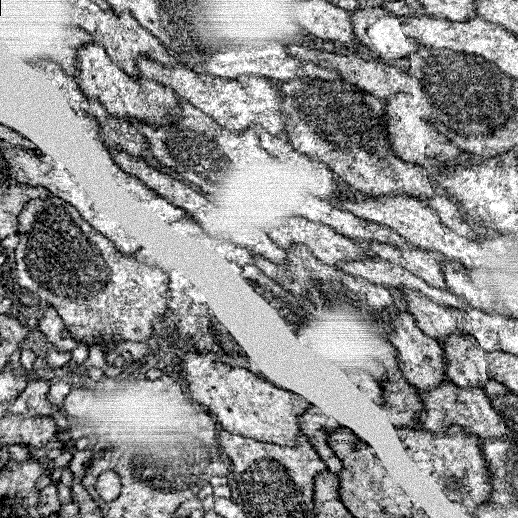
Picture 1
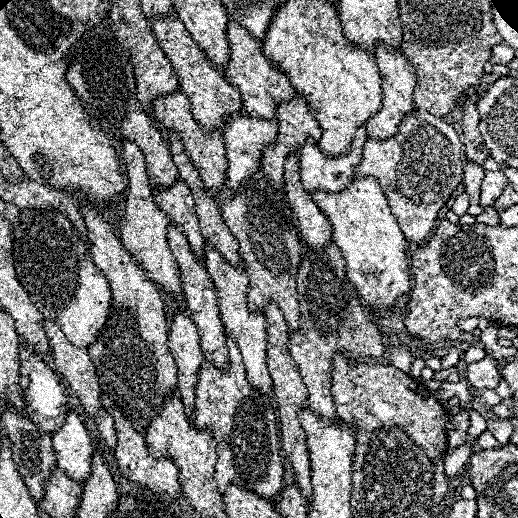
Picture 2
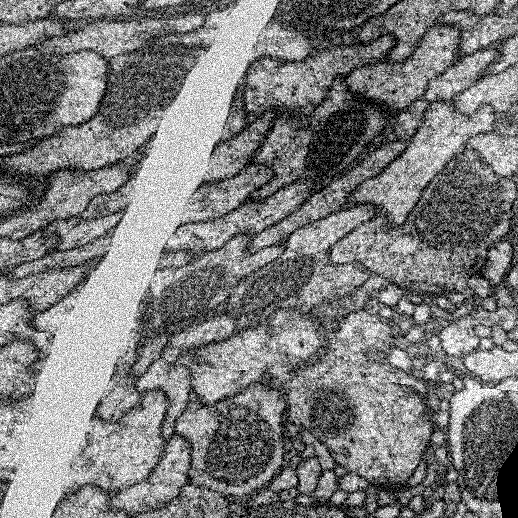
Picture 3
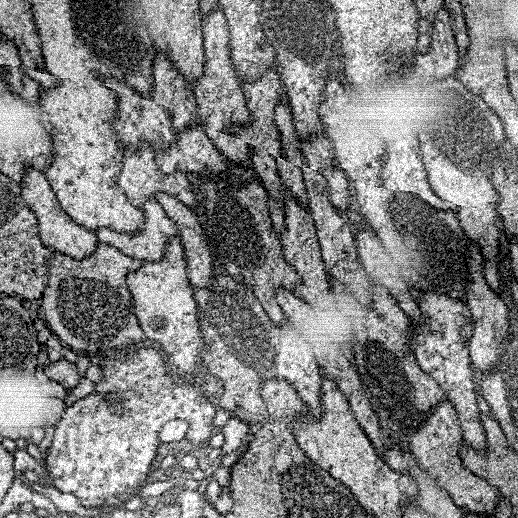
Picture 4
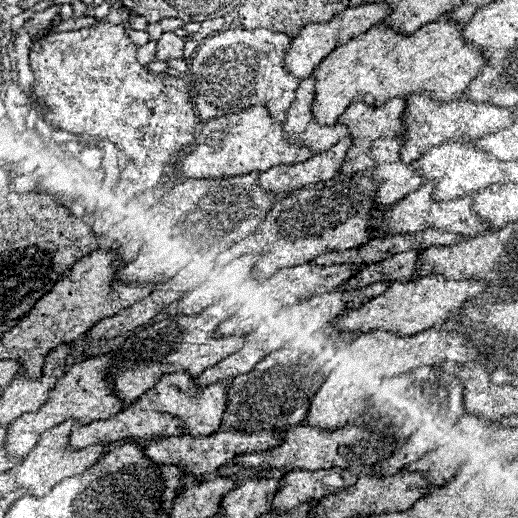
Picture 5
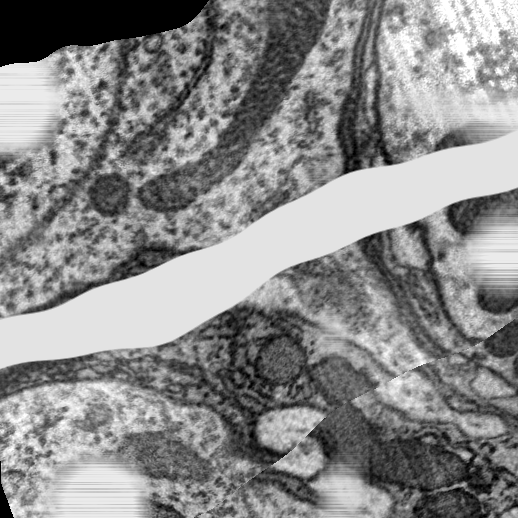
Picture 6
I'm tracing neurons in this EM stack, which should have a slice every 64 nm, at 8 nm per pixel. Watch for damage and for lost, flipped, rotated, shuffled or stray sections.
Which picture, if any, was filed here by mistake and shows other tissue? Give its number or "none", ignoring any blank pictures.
6

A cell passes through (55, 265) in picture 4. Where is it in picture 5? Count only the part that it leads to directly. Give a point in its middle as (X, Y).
(243, 65)

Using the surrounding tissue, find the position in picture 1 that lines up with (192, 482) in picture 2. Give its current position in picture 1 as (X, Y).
(218, 94)

